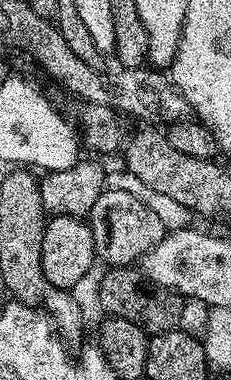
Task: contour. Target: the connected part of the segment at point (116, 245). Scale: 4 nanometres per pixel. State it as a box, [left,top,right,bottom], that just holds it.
[89,188,165,268]

